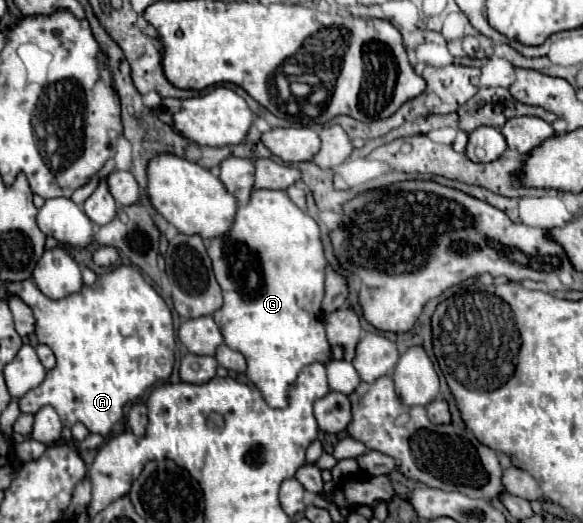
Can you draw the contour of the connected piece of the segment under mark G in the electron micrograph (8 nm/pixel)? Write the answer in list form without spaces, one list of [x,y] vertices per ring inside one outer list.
[[[254,191],[252,193],[252,199],[248,205],[244,207],[238,207],[238,213],[234,217],[234,225],[232,225],[232,231],[224,237],[218,237],[218,239],[212,239],[210,245],[208,245],[208,255],[212,259],[212,269],[214,269],[214,275],[216,275],[216,281],[220,283],[222,287],[222,295],[224,295],[224,305],[214,313],[214,321],[218,323],[220,331],[222,331],[222,337],[224,337],[224,343],[234,349],[234,351],[240,351],[244,357],[246,357],[246,375],[248,379],[262,391],[266,403],[274,409],[284,409],[286,407],[286,393],[290,389],[290,385],[296,381],[298,373],[302,367],[310,365],[310,363],[324,363],[330,359],[330,345],[326,341],[326,333],[324,329],[318,325],[322,321],[322,313],[320,313],[320,303],[322,303],[322,297],[324,297],[324,267],[326,267],[326,257],[324,257],[324,245],[322,245],[322,239],[320,239],[320,227],[318,223],[308,215],[304,213],[302,209],[298,209],[292,199],[286,195],[286,191]]]

